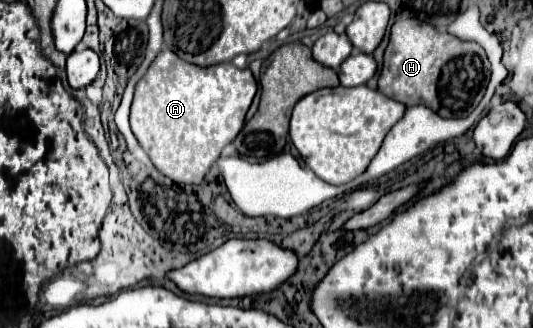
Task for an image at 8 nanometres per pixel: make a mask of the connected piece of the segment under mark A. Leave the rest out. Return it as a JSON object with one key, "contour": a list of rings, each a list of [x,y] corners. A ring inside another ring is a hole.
{"contour":[[[164,49],[136,85],[130,125],[162,175],[174,183],[200,185],[222,149],[240,133],[256,91],[250,69],[238,69],[232,63],[198,67]]]}

